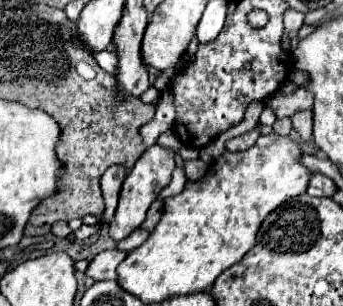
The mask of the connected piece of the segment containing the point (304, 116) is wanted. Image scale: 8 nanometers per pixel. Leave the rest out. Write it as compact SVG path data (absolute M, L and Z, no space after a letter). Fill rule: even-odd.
M296 112L292 116L292 124L300 132L302 140L310 140L312 138L312 112Z

